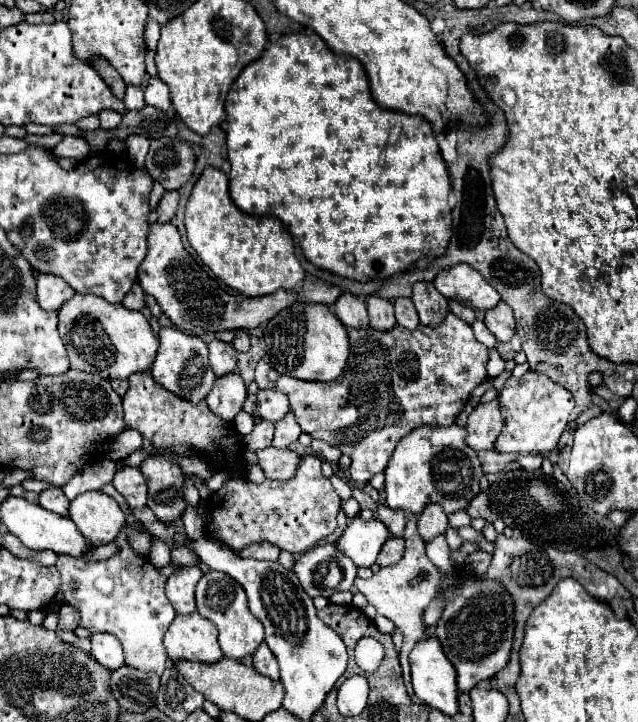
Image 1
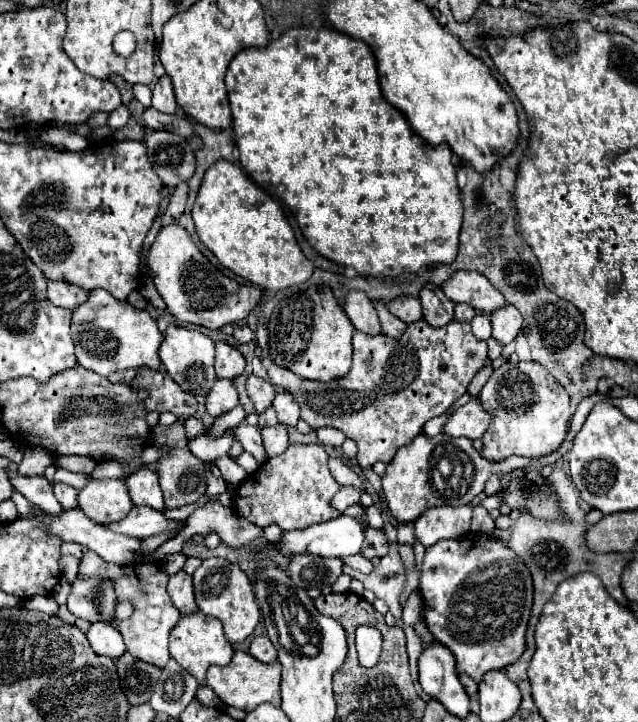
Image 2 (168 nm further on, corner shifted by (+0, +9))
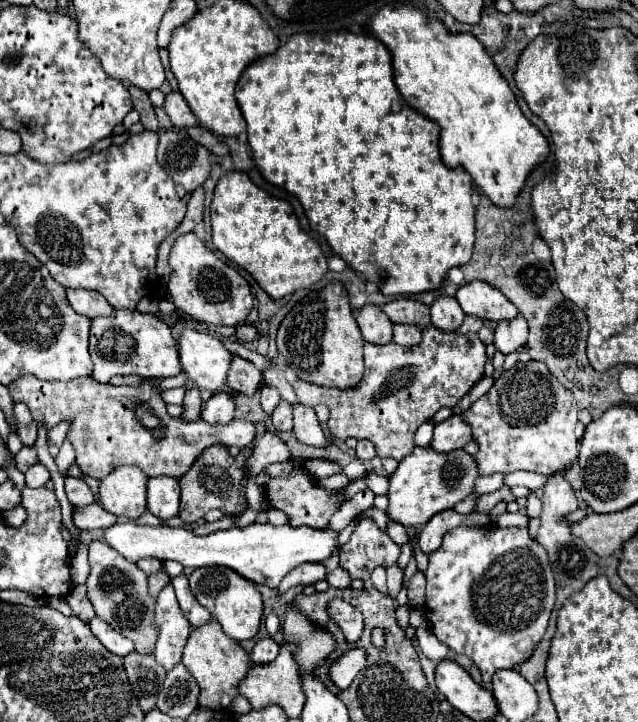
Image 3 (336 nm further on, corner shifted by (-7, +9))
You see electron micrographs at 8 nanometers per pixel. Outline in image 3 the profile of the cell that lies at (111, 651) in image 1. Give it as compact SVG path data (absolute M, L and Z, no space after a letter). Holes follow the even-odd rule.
M97 615L89 621L89 627L91 627L93 635L103 643L103 647L109 649L111 653L115 653L115 655L119 655L119 657L125 657L127 653L133 651L133 643L131 643L131 639L119 635L107 621L99 619Z

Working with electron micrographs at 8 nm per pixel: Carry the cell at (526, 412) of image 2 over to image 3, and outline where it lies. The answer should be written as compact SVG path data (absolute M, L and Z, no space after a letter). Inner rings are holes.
M539 361L517 363L505 371L493 387L461 415L471 427L473 441L479 445L473 459L481 475L533 471L551 477L567 471L577 459L577 405L573 393Z

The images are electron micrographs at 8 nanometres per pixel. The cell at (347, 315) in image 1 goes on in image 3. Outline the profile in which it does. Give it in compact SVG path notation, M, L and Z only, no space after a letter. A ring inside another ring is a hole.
M365 305L357 313L357 323L367 343L385 345L393 341L393 323L377 305Z

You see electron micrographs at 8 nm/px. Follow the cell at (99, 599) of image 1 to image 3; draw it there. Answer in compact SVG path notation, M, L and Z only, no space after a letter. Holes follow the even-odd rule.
M171 583L165 585L157 597L155 623L159 627L159 639L153 655L167 671L171 671L171 667L181 663L183 647L191 633L191 625L181 613Z

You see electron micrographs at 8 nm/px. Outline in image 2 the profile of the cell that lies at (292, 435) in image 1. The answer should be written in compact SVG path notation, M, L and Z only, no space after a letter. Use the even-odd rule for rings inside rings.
M278 423L276 427L266 427L262 431L262 439L268 457L282 455L282 451L288 447L288 427L284 427L284 423Z

